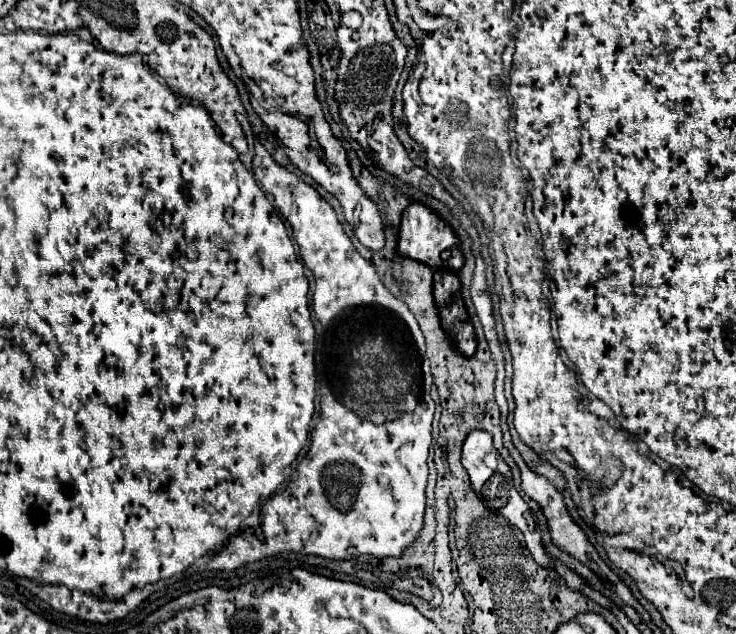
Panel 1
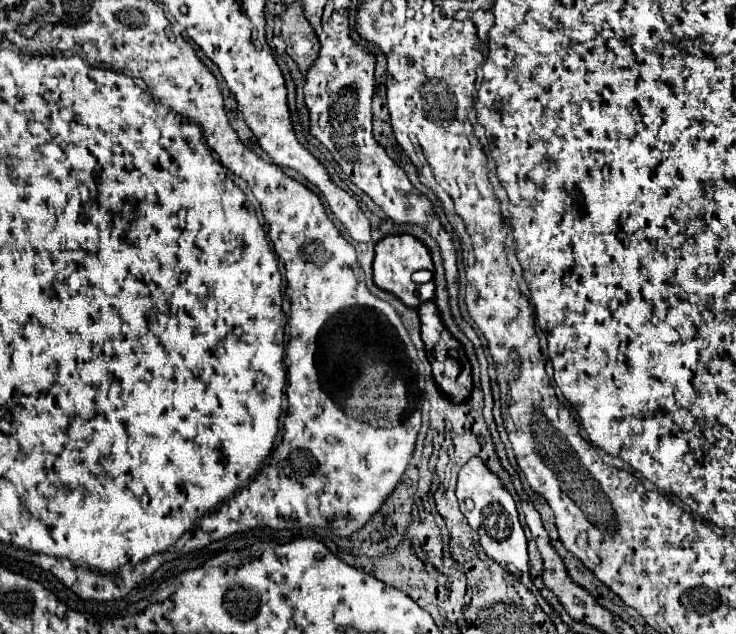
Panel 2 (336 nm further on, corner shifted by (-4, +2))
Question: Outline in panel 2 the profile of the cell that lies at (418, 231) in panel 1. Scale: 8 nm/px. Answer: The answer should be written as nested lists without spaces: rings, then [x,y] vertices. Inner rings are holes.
[[[401,234],[401,236],[385,236],[381,242],[377,242],[375,258],[373,258],[373,274],[375,274],[373,282],[377,284],[377,288],[397,296],[409,308],[419,308],[419,304],[433,298],[433,290],[435,290],[433,282],[415,284],[411,280],[411,274],[421,268],[433,268],[433,262],[427,248],[417,238],[409,234]]]

